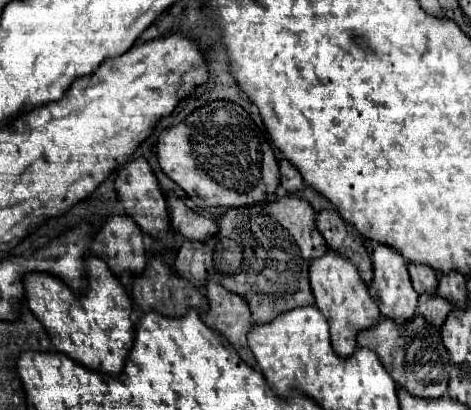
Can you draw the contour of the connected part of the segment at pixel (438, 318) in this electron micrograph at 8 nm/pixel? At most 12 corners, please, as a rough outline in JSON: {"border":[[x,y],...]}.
{"border":[[422,294],[418,314],[442,326],[452,304],[440,296]]}

